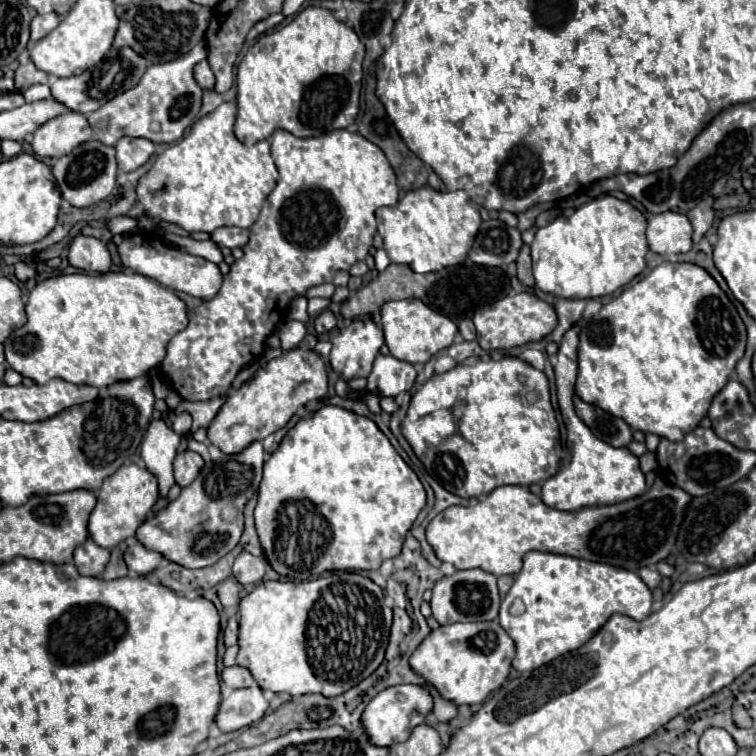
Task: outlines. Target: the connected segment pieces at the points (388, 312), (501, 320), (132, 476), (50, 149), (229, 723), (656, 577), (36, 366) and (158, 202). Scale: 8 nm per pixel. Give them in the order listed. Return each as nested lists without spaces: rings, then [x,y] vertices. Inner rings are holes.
[[[404,299],[404,301],[390,301],[382,307],[382,329],[386,337],[386,345],[390,355],[412,365],[428,363],[432,355],[450,347],[458,335],[458,327],[448,317],[432,311],[420,299]]]
[[[524,291],[482,307],[480,311],[476,311],[474,321],[478,331],[478,343],[482,349],[510,349],[532,341],[542,341],[554,331],[554,325],[558,325],[558,315],[554,313],[554,307],[550,303],[542,301],[534,293]]]
[[[126,463],[122,465],[114,475],[106,477],[102,489],[98,491],[98,505],[90,515],[88,531],[90,537],[106,549],[116,547],[118,543],[134,537],[138,531],[138,525],[146,521],[152,507],[158,501],[158,481],[154,481],[154,473],[150,473],[144,465],[138,463]]]
[[[66,111],[34,131],[32,149],[40,157],[64,157],[80,143],[94,137],[88,119],[82,113]]]
[[[254,685],[248,689],[234,689],[220,701],[216,713],[216,725],[222,733],[238,731],[262,719],[266,709],[268,701],[264,699],[260,687]]]
[[[644,567],[644,569],[640,569],[640,579],[648,585],[648,589],[654,591],[654,589],[660,585],[662,575],[660,575],[656,569],[648,569],[648,567]]]
[[[108,271],[104,275],[74,273],[50,277],[30,291],[26,313],[26,325],[12,331],[12,335],[4,341],[4,349],[8,365],[38,385],[60,377],[76,385],[86,383],[94,387],[108,387],[116,381],[142,377],[164,361],[168,341],[188,325],[186,303],[172,289],[166,289],[146,275],[124,271]]]
[[[222,103],[212,113],[200,117],[192,125],[192,131],[184,139],[180,139],[180,143],[170,145],[164,153],[158,155],[156,163],[150,167],[148,173],[140,177],[138,187],[136,187],[138,203],[144,207],[148,215],[158,217],[166,223],[174,223],[188,233],[194,233],[194,231],[212,233],[214,229],[224,227],[224,225],[250,227],[258,219],[262,203],[266,201],[266,197],[276,185],[278,169],[270,155],[268,141],[260,141],[258,145],[248,147],[236,139],[233,131],[235,120],[236,105]]]

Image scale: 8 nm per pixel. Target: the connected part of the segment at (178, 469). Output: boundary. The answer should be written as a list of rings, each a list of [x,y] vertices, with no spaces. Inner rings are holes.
[[[184,451],[184,453],[176,455],[176,459],[174,459],[174,479],[176,479],[176,483],[180,487],[190,485],[190,481],[194,481],[194,477],[198,477],[202,465],[204,465],[204,461],[198,453]]]

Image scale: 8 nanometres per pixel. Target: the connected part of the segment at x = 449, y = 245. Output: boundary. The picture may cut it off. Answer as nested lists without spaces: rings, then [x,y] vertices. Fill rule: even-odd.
[[[428,185],[408,191],[394,207],[380,207],[376,211],[376,221],[378,233],[384,239],[384,249],[374,253],[376,269],[382,271],[392,261],[406,263],[416,273],[440,271],[460,263],[472,247],[482,223],[480,213],[466,191],[440,193]]]

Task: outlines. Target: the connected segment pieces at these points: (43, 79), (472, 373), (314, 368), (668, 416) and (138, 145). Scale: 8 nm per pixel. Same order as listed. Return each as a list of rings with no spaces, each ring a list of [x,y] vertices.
[[[34,63],[20,65],[20,67],[16,69],[16,77],[14,77],[14,81],[16,81],[16,91],[22,93],[22,91],[26,91],[30,85],[48,83],[48,79],[50,79],[50,75],[44,73],[44,71],[40,71]]]
[[[502,357],[502,359],[478,359],[474,365],[456,365],[452,371],[446,371],[442,375],[432,375],[420,391],[414,393],[408,413],[402,421],[402,435],[406,437],[406,441],[410,443],[410,447],[414,449],[416,457],[424,463],[426,471],[450,493],[458,495],[458,497],[480,497],[480,495],[488,495],[492,493],[496,487],[502,485],[532,485],[532,483],[542,483],[546,479],[556,474],[556,467],[550,465],[550,455],[558,443],[558,421],[556,421],[556,413],[552,409],[550,403],[550,391],[548,391],[548,379],[542,371],[534,369],[532,365],[528,365],[526,361],[518,359],[518,357]]]
[[[292,349],[280,357],[262,365],[252,379],[248,379],[238,391],[230,393],[220,413],[208,427],[208,439],[222,453],[242,453],[250,441],[262,441],[276,433],[292,415],[304,407],[310,399],[322,399],[328,391],[328,373],[318,357],[310,349]]]
[[[662,263],[656,269],[652,269],[638,283],[626,287],[616,299],[606,303],[596,315],[582,321],[580,345],[578,345],[576,395],[582,397],[582,401],[586,401],[586,403],[604,409],[606,413],[614,413],[614,417],[622,417],[632,429],[638,429],[642,433],[654,433],[654,435],[664,437],[668,441],[682,441],[682,437],[686,437],[686,433],[694,431],[698,427],[698,423],[702,421],[702,417],[708,413],[710,401],[722,389],[722,385],[726,385],[732,369],[744,357],[744,349],[746,349],[746,327],[744,327],[736,307],[726,297],[726,293],[718,287],[718,283],[698,265],[692,265],[692,263]]]
[[[122,137],[116,143],[118,169],[122,169],[122,171],[134,171],[140,165],[144,165],[154,151],[156,151],[156,145],[150,139]]]

